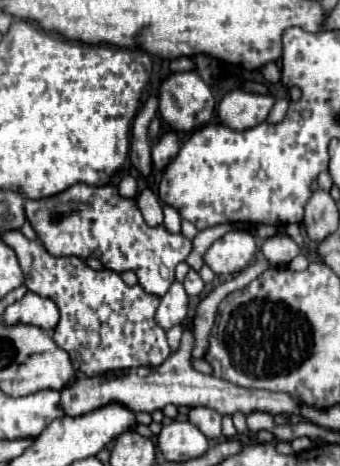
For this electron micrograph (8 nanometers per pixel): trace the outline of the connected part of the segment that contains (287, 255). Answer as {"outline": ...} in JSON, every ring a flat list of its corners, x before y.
{"outline":[[275,235,263,241,261,253,271,267,279,267,283,263,291,263,301,253,301,247,287,235]]}

